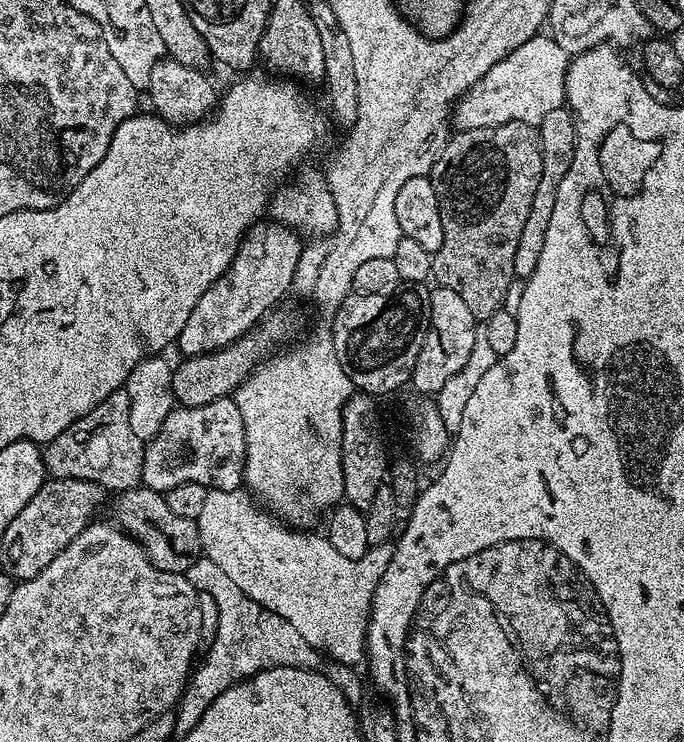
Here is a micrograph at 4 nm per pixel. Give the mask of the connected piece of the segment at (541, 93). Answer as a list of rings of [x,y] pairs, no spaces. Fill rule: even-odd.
[[[537,34],[531,36],[525,44],[518,46],[502,62],[494,62],[478,82],[469,88],[459,100],[455,101],[454,111],[450,117],[450,124],[456,132],[465,132],[466,130],[482,130],[490,126],[502,126],[506,122],[526,122],[539,126],[542,118],[550,114],[550,110],[558,110],[565,107],[566,97],[564,95],[564,83],[568,73],[570,63],[570,53],[562,50],[558,42],[552,40],[551,35]]]

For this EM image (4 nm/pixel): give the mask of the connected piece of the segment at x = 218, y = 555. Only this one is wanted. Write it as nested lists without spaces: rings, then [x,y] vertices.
[[[244,488],[234,491],[209,489],[205,505],[199,510],[195,521],[199,530],[201,551],[216,565],[221,566],[226,576],[252,601],[258,602],[269,612],[286,618],[306,638],[309,645],[319,651],[324,650],[335,663],[349,666],[363,663],[372,600],[378,582],[393,560],[393,543],[371,545],[362,558],[346,559],[330,545],[325,535],[306,533],[276,521]]]

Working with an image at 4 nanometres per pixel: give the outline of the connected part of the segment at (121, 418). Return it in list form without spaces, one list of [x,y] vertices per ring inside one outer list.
[[[121,390],[110,394],[98,406],[94,406],[78,422],[66,426],[58,438],[48,441],[43,445],[44,471],[49,477],[61,480],[62,478],[74,478],[75,480],[89,480],[99,484],[101,488],[112,494],[119,494],[129,488],[137,487],[144,475],[144,450],[145,441],[134,434],[130,426],[130,398],[127,391]]]

